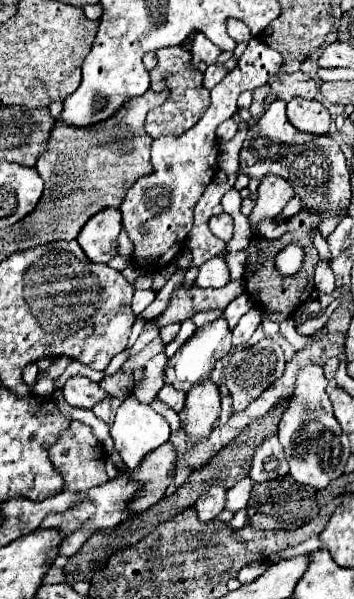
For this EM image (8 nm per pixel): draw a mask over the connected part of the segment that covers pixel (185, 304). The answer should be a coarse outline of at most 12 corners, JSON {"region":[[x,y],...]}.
{"region":[[243,279],[223,289],[181,283],[167,309],[157,329],[183,323],[199,311],[225,309],[245,291]]}

